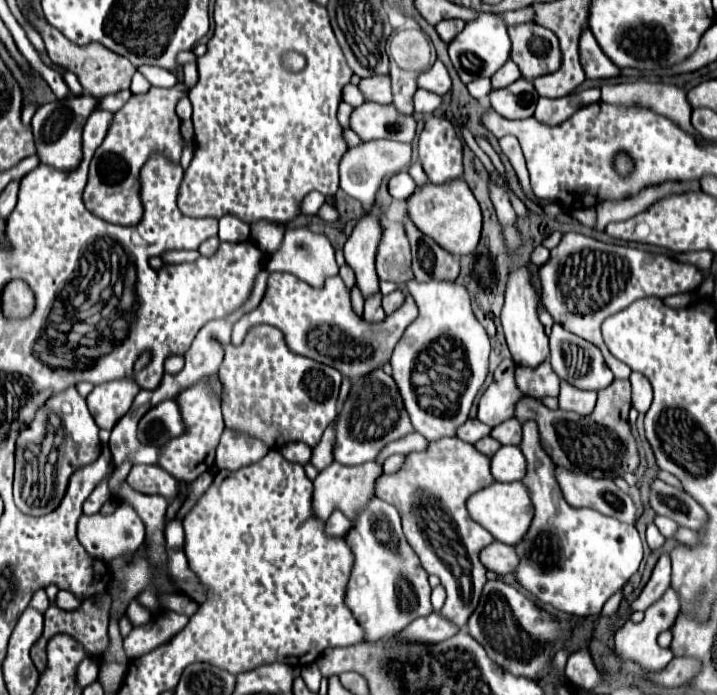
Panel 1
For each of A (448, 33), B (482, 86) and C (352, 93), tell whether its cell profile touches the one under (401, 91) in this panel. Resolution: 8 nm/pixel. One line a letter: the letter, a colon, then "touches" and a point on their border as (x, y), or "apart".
A: apart
B: apart
C: apart

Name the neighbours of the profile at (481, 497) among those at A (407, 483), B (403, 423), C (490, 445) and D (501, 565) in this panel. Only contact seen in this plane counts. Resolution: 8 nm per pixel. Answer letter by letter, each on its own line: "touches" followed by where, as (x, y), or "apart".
A: touches (472, 518)
B: apart
C: apart
D: touches (503, 542)

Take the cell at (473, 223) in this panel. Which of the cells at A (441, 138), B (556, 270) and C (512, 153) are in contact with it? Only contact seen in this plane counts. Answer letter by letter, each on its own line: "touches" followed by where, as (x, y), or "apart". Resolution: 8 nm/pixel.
A: touches (443, 182)
B: apart
C: apart

